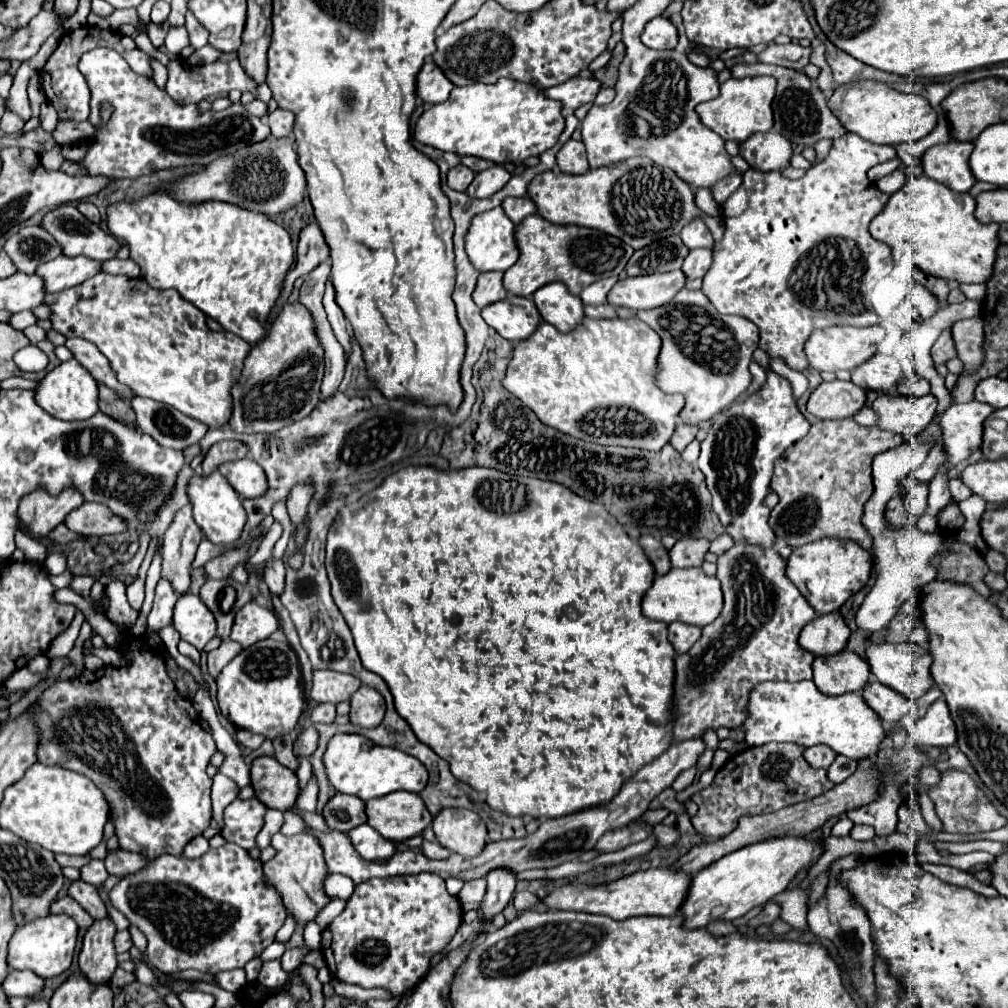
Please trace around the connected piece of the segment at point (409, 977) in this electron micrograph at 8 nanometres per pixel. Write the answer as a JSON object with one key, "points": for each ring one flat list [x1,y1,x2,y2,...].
{"points":[[432,872,394,880,370,878,356,886,346,910,322,932,320,950,336,980,384,988,400,998,426,976,430,960,450,944,460,924,458,896,450,896,444,880]]}

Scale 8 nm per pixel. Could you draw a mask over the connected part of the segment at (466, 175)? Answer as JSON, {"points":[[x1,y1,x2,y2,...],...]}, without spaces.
{"points":[[458,164,454,166,450,172,448,172,448,186,452,190,460,190,460,192,466,192,466,188,470,186,470,182,474,180,474,172,470,168,466,168,464,164]]}

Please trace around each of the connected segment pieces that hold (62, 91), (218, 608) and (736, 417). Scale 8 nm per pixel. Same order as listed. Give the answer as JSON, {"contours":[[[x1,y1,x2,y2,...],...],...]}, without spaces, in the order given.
{"contours":[[[82,26,78,30,72,30,72,32,66,32,60,42,58,42,58,48,54,50,54,54,48,58,48,62,44,64,44,68,40,70,40,80,42,80,42,90,46,94,46,98,50,100,50,104,56,108,58,112,58,118,60,120,74,120,74,122,84,122,90,114,90,104,88,104,88,86,86,86,86,80,84,76,80,74,78,70,78,60,84,52,92,50,94,46,106,46,106,48,112,48,116,50,128,64,134,72,154,80,154,72,152,72,152,66,150,66,150,56,144,54,130,36,124,36,116,30,100,30,100,28,94,28,94,26]],[[256,572,248,574,248,582,240,584,232,578,222,580,206,580,200,590,202,602,214,614,218,622,218,638,226,640,230,636,230,628,234,622,234,614,248,602,260,596,260,576]],[[772,370,758,392,714,418,708,436,700,444,698,466,704,472,712,494,712,508,734,540,750,540,750,544,762,544,764,548,776,544,768,526,770,508,764,504,764,498,770,492,776,460,788,446,804,438,808,428,808,420,800,414,796,400,792,398,790,384]]]}

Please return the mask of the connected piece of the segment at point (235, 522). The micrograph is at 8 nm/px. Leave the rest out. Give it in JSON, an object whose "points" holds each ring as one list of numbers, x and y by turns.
{"points":[[214,472,212,476,206,476,206,478,194,476,188,486,188,496,194,506,194,520,202,528,206,538,218,546,236,546,248,516,240,496,234,492,234,488,230,488,228,480,220,472]]}

